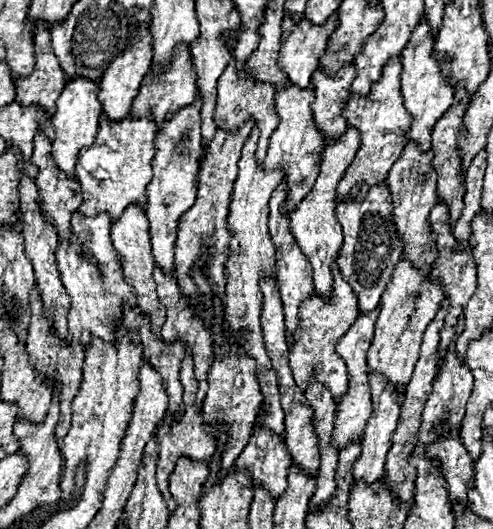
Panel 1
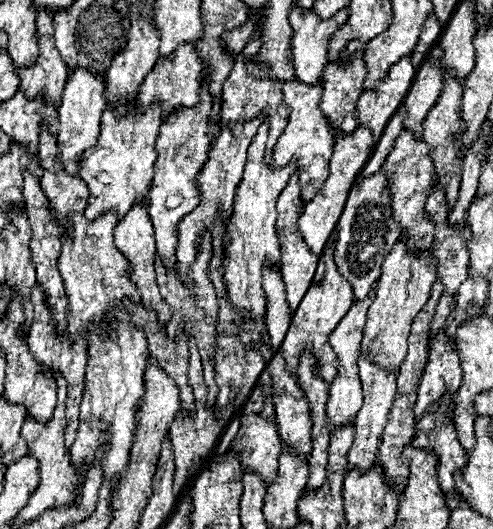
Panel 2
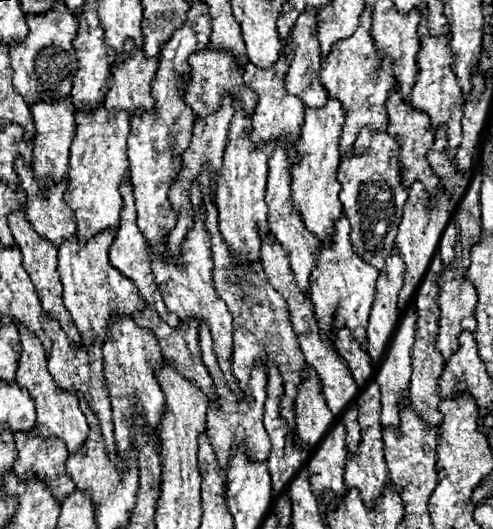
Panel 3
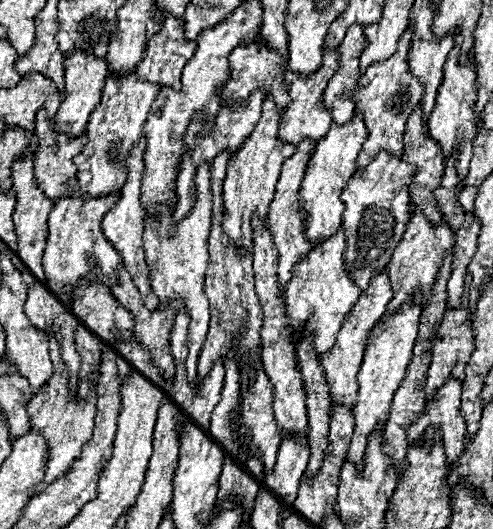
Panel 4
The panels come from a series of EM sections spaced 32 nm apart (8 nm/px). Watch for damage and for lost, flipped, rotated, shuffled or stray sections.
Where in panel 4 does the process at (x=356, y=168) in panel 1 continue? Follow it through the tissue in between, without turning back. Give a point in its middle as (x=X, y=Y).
(x=387, y=93)

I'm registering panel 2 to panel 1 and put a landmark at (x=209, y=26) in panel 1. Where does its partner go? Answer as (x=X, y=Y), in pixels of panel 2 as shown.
(x=215, y=30)

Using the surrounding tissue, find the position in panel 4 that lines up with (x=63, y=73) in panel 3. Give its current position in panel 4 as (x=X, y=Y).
(x=103, y=40)

